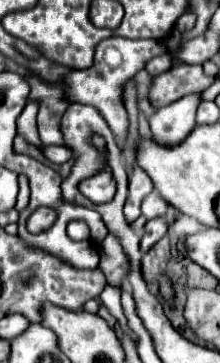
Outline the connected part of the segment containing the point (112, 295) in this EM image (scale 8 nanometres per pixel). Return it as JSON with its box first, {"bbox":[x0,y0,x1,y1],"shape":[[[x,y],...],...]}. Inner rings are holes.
{"bbox":[100,283,137,343],"shape":[[[106,283],[106,285],[104,285],[104,291],[100,293],[100,301],[102,301],[102,303],[108,307],[108,311],[116,317],[116,321],[120,323],[124,333],[137,343],[137,337],[129,328],[127,318],[124,317],[124,311],[122,311],[122,305],[120,305],[120,291],[118,291],[118,287],[114,289],[110,283]]]}

